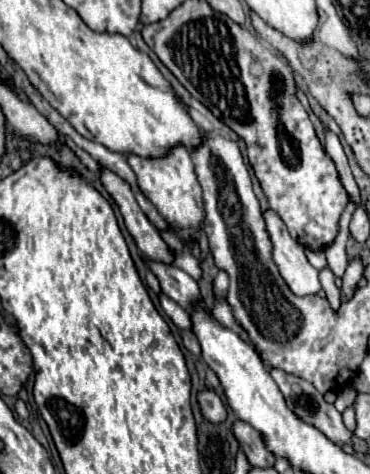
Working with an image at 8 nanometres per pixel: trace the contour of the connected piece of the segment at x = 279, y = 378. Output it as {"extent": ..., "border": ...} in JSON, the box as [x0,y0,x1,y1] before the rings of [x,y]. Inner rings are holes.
{"extent":[269,370,353,444],"border":[[[269,370],[273,380],[277,382],[287,408],[303,422],[315,426],[321,434],[325,434],[335,444],[351,444],[353,432],[349,432],[341,420],[341,414],[333,404],[327,404],[323,394],[311,386],[311,382],[289,376],[281,370]]]}

